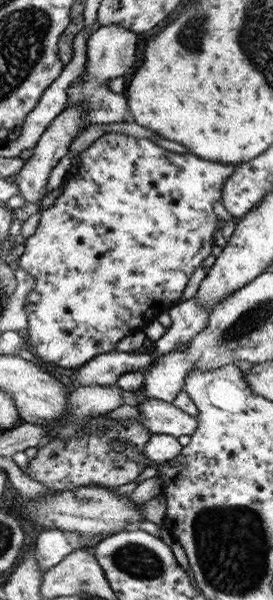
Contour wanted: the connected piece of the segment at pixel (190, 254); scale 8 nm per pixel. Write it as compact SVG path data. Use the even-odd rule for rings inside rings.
M105 132L89 147L81 150L81 153L72 155L70 168L64 176L65 184L61 185L62 193L54 199L50 208L40 210L38 225L34 233L24 239L23 252L17 258L18 267L33 277L32 288L27 292L22 308L27 318L23 334L35 356L50 366L73 371L97 355L113 352L115 344L125 336L141 330L149 320L171 309L181 297L193 270L201 265L215 244L212 235L218 219L213 214L211 205L220 201L222 185L236 167L237 165L205 161L187 151L182 154L169 152L147 139L137 139L119 132Z

